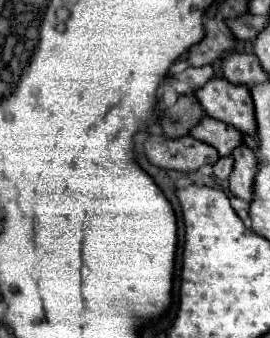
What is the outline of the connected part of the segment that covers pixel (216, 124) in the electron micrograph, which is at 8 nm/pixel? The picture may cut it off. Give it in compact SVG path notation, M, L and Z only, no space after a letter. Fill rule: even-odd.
M211 116L201 118L201 122L189 132L193 138L199 138L201 142L211 144L221 156L229 156L235 146L239 146L241 132L221 120L215 120Z

